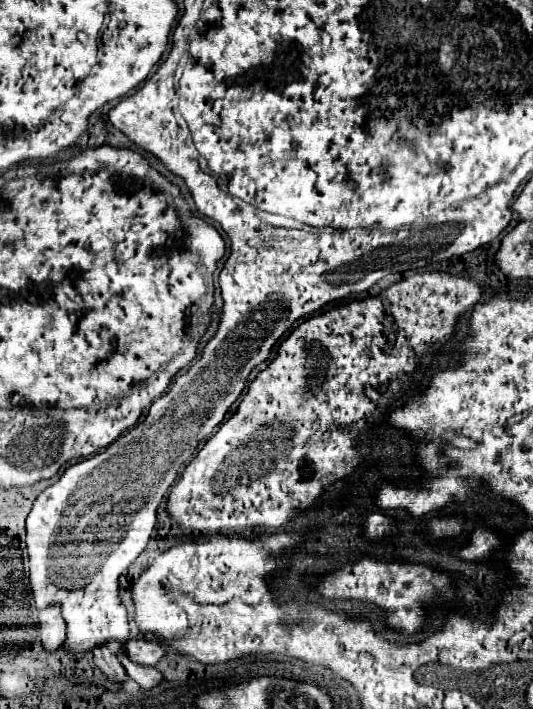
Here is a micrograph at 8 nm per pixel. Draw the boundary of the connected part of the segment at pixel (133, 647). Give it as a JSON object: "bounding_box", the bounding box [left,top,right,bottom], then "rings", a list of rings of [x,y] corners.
{"bounding_box":[125,638,165,666],"rings":[[[133,638],[125,644],[125,648],[133,662],[145,666],[155,666],[165,656],[165,646],[161,642],[153,642],[145,638]]]}

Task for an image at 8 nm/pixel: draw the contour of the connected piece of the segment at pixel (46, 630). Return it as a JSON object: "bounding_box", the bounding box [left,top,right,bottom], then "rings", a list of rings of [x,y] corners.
{"bounding_box":[39,604,65,650],"rings":[[[51,604],[43,610],[39,610],[39,622],[41,622],[41,642],[47,650],[55,650],[65,642],[65,620],[61,616],[59,604]]]}

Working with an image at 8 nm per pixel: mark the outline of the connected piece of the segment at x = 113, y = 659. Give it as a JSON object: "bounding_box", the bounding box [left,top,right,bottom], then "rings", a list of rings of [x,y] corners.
{"bounding_box":[91,644,127,682],"rings":[[[107,644],[95,646],[91,652],[93,652],[93,656],[95,656],[95,664],[97,664],[111,680],[123,682],[123,680],[127,678],[127,672],[123,670],[123,666],[121,666],[121,662],[119,662],[119,656],[117,656]]]}

